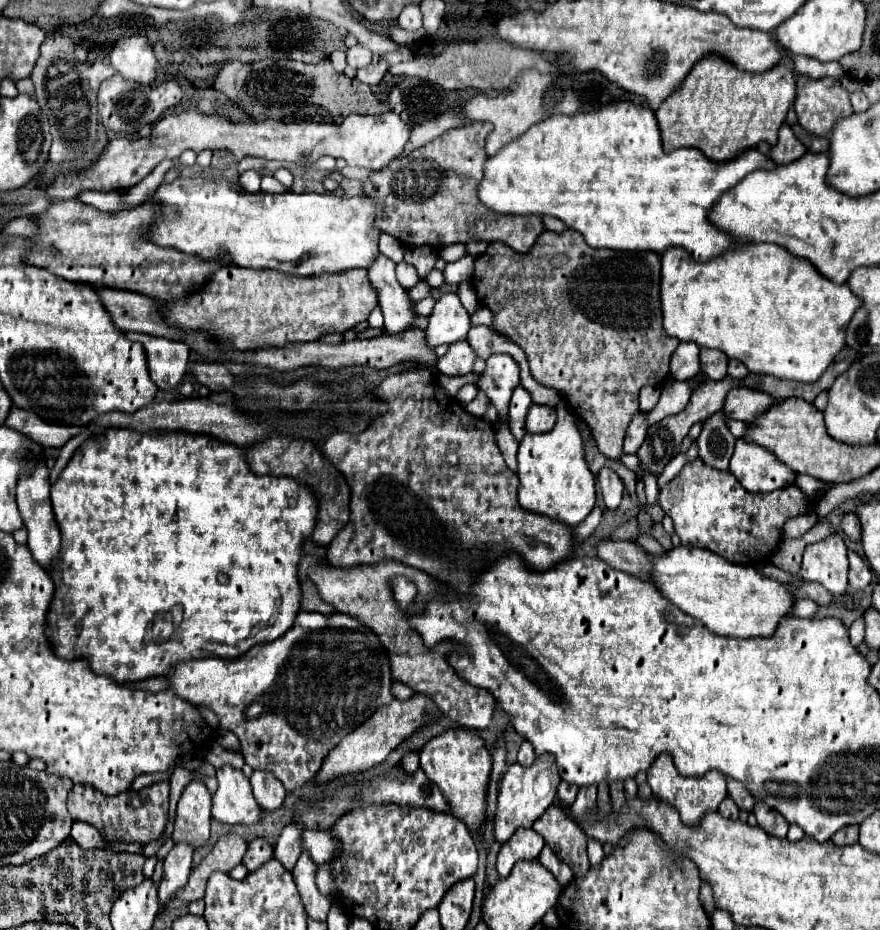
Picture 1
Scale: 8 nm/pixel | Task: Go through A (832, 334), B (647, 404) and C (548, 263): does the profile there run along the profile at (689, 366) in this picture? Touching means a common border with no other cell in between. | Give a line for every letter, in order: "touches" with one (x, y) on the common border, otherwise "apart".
A: touches (690, 341)
B: apart
C: touches (672, 358)

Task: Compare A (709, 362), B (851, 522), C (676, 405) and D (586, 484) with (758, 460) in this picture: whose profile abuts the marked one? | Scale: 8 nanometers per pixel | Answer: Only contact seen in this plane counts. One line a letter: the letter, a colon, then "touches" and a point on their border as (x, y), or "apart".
A: apart
B: apart
C: apart
D: apart

